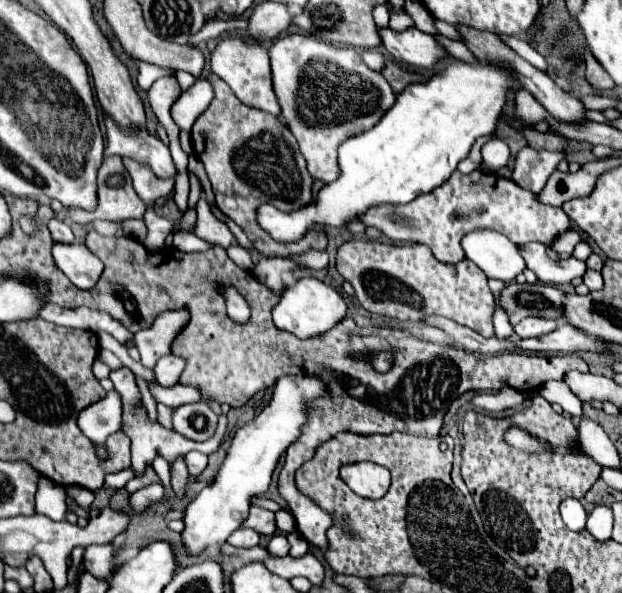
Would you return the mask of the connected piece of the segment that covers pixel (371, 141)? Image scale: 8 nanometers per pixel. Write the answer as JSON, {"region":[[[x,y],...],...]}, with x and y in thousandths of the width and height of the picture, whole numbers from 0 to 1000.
{"region":[[[765,99],[762,106],[749,103],[727,103],[717,116],[698,123],[685,140],[662,140],[656,143],[640,164],[633,180],[611,201],[608,211],[601,211],[595,221],[579,224],[559,238],[553,238],[543,251],[543,275],[547,275],[547,298],[511,325],[511,336],[505,336],[498,346],[486,349],[473,359],[453,359],[441,352],[437,346],[421,346],[415,352],[415,376],[424,390],[431,390],[444,406],[466,410],[479,406],[492,396],[498,379],[531,379],[531,383],[550,383],[582,363],[592,349],[617,342],[656,342],[666,332],[695,322],[698,315],[707,315],[717,309],[717,302],[727,295],[733,278],[749,268],[756,248],[768,231],[794,228],[801,201],[807,194],[807,184],[814,177],[817,153],[826,147],[826,116],[820,106],[794,110]]]}

